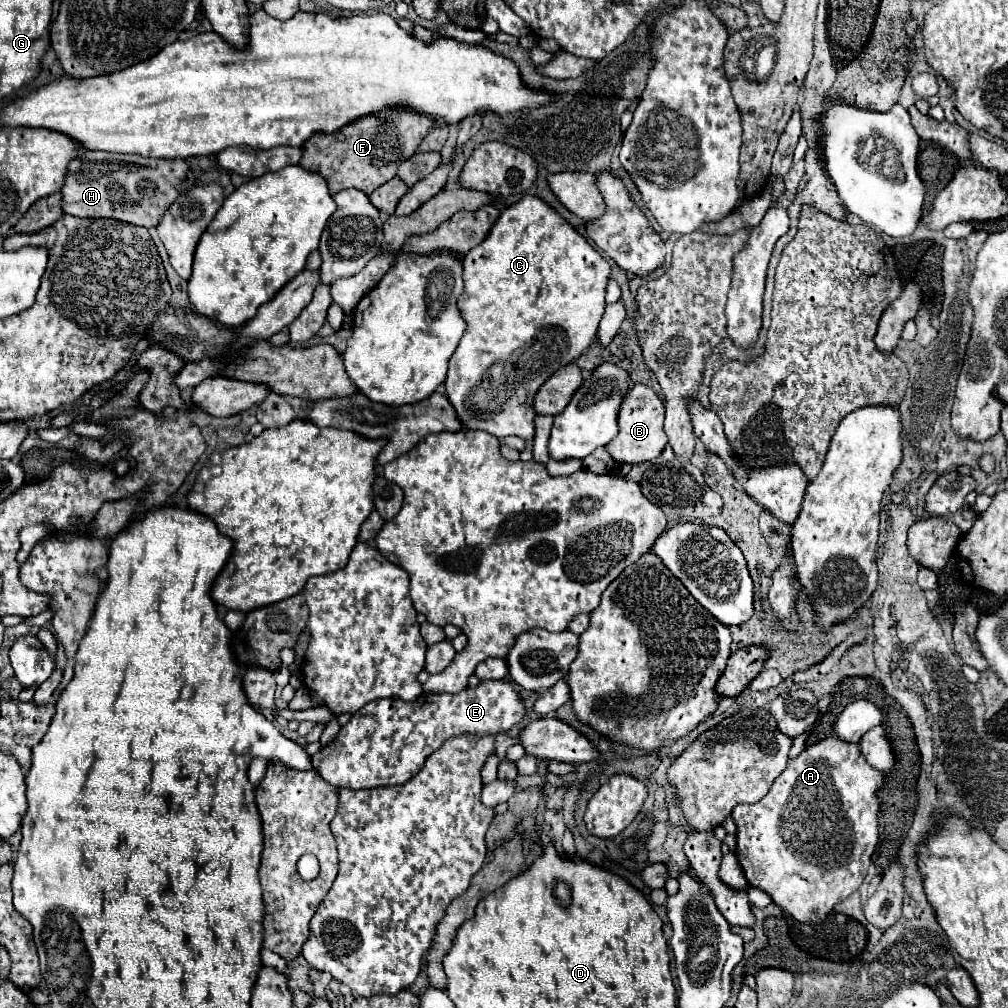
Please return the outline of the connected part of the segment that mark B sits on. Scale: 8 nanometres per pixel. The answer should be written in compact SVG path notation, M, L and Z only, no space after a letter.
M633 385L623 397L623 405L619 407L619 413L617 413L619 435L611 441L611 445L605 445L607 453L617 463L639 465L645 461L653 461L655 457L661 455L661 451L667 445L663 419L665 419L665 407L663 407L663 401L657 397L657 393L647 385Z

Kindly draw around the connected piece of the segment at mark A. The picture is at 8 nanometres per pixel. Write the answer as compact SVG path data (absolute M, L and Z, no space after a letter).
M827 737L803 749L789 761L787 769L775 779L771 791L759 803L739 803L733 807L731 817L737 825L735 855L749 885L765 891L777 907L799 923L823 923L837 903L859 889L867 875L879 839L877 791L881 785L883 773L861 757L857 743Z

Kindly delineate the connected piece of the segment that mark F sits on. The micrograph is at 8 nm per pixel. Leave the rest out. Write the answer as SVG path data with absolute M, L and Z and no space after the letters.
M389 107L375 115L365 115L357 121L351 121L331 135L311 135L301 147L303 157L299 161L299 167L323 175L331 195L349 187L371 195L377 187L395 177L397 167L417 151L419 143L425 139L433 125L435 119L425 113L417 113L409 107Z

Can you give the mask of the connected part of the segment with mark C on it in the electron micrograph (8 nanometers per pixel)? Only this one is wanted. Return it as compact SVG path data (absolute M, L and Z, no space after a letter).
M523 197L521 201L509 205L497 219L497 223L493 225L491 233L487 235L487 239L477 245L475 249L471 249L465 257L463 257L463 293L457 299L457 307L461 317L467 321L467 329L459 341L459 347L455 351L455 355L449 361L449 373L445 379L445 395L451 401L457 419L461 421L461 425L465 429L471 431L487 431L491 435L495 435L497 439L509 437L509 435L517 435L523 437L527 441L527 449L523 451L521 459L529 459L531 457L531 449L533 449L533 435L535 435L535 409L533 409L533 397L539 391L539 387L547 381L547 377L551 377L557 369L561 369L563 365L571 363L573 359L577 359L585 349L589 349L591 341L595 339L599 321L603 317L603 309L605 309L605 287L609 281L609 273L611 273L611 265L585 241L585 237L581 237L561 215L557 215L555 211L551 211L541 199L537 197Z

